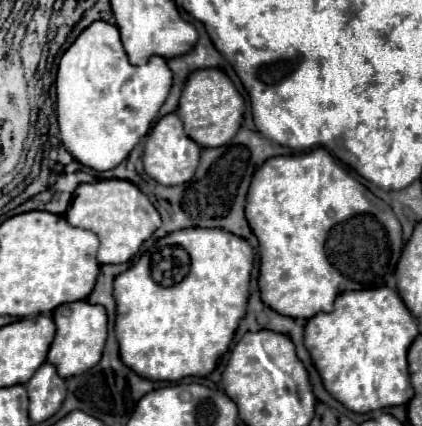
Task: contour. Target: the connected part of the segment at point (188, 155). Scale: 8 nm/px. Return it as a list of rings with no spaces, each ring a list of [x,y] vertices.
[[[169,113],[157,121],[157,125],[151,129],[147,137],[147,143],[143,149],[143,167],[145,167],[145,173],[161,185],[167,185],[167,187],[183,185],[193,179],[195,169],[199,165],[199,153],[201,153],[201,147],[195,145],[195,141],[191,141],[185,135],[181,119],[175,113]]]

